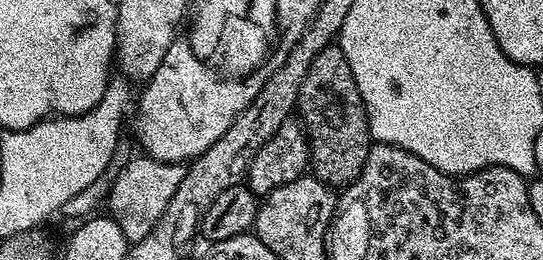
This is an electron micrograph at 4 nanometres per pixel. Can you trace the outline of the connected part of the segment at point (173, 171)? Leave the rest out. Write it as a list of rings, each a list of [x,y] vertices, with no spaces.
[[[148,156],[133,158],[113,178],[113,187],[109,190],[108,217],[123,228],[123,236],[127,236],[129,243],[143,240],[151,228],[167,212],[167,204],[171,204],[171,196],[175,196],[175,188],[183,184],[185,166],[179,162],[160,162]]]

